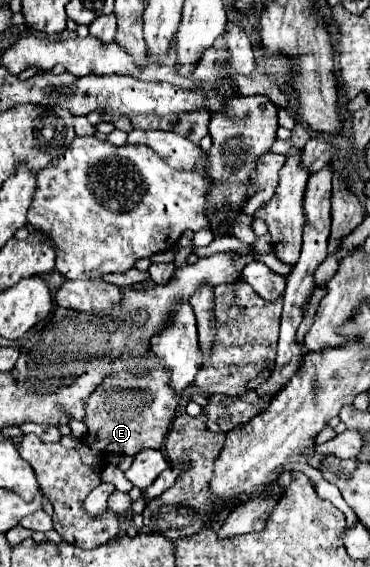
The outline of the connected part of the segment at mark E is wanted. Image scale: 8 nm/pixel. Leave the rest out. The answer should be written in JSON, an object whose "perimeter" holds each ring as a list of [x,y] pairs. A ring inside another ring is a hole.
{"perimeter":[[[137,342],[127,354],[135,358],[121,358],[121,364],[113,364],[111,376],[107,376],[89,396],[85,404],[87,434],[75,448],[65,448],[59,442],[44,443],[34,434],[23,435],[17,446],[21,458],[31,464],[41,492],[45,492],[55,508],[51,516],[53,530],[73,546],[97,548],[99,544],[117,538],[121,532],[119,516],[113,510],[105,510],[97,516],[91,516],[85,510],[85,498],[101,484],[101,472],[109,466],[107,454],[135,456],[145,448],[159,450],[173,426],[177,396],[173,396],[173,388],[169,388],[169,372],[165,372],[165,364],[151,354],[149,344]],[[145,352],[147,358],[143,358]]]}

